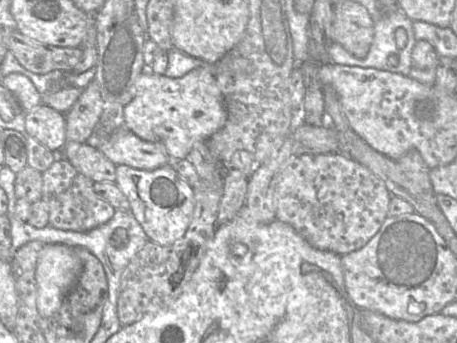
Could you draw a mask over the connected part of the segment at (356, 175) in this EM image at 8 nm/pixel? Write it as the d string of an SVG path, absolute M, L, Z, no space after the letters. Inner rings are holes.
M342 153L294 156L278 170L276 219L289 224L314 248L345 255L364 247L389 216L392 194L384 181Z

